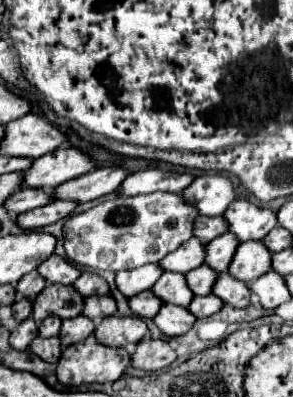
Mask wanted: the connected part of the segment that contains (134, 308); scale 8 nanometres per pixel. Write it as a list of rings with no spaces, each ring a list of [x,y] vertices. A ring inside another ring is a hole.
[[[145,290],[133,298],[129,298],[129,308],[139,318],[153,318],[159,312],[161,300],[153,296],[151,290]]]

